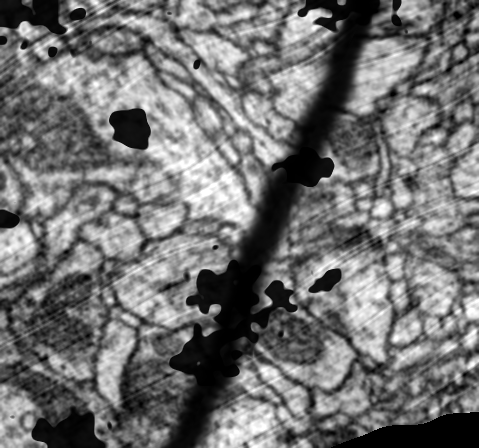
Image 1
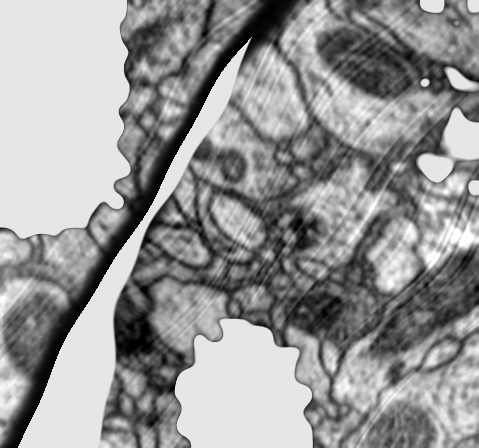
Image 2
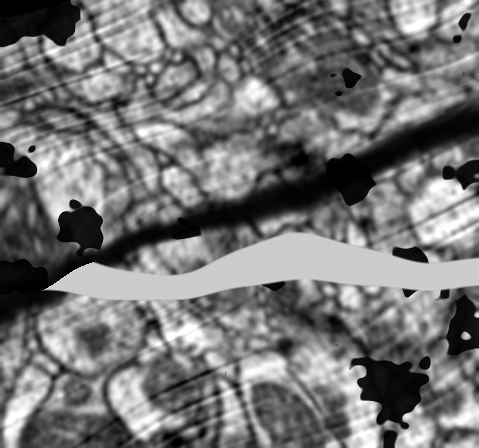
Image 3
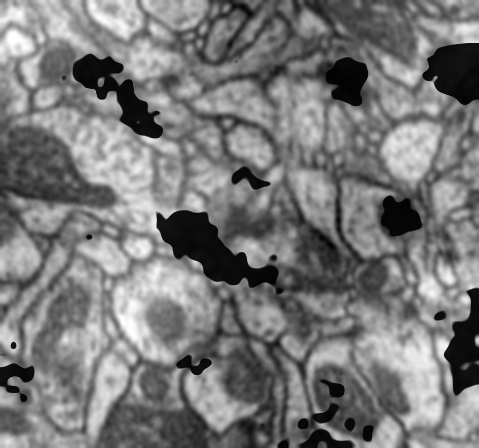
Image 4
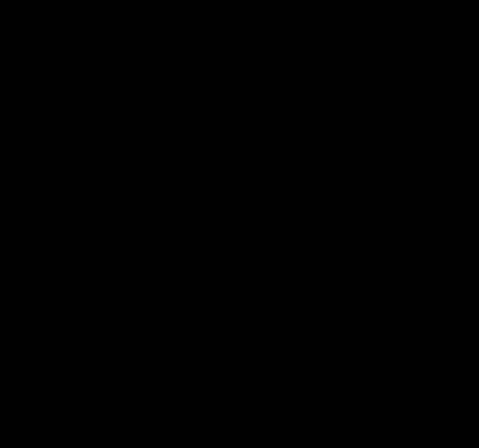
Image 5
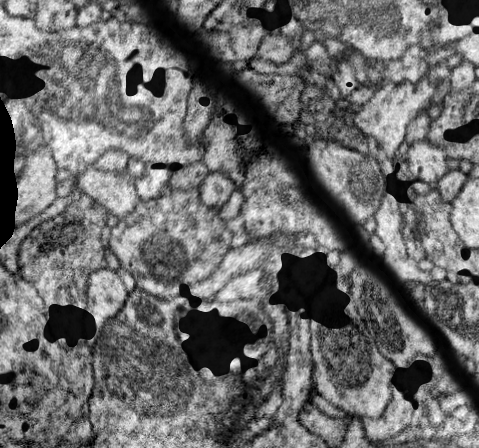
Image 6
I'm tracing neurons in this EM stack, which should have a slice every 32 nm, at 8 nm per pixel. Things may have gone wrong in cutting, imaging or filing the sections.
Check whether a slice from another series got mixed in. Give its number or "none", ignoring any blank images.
2

